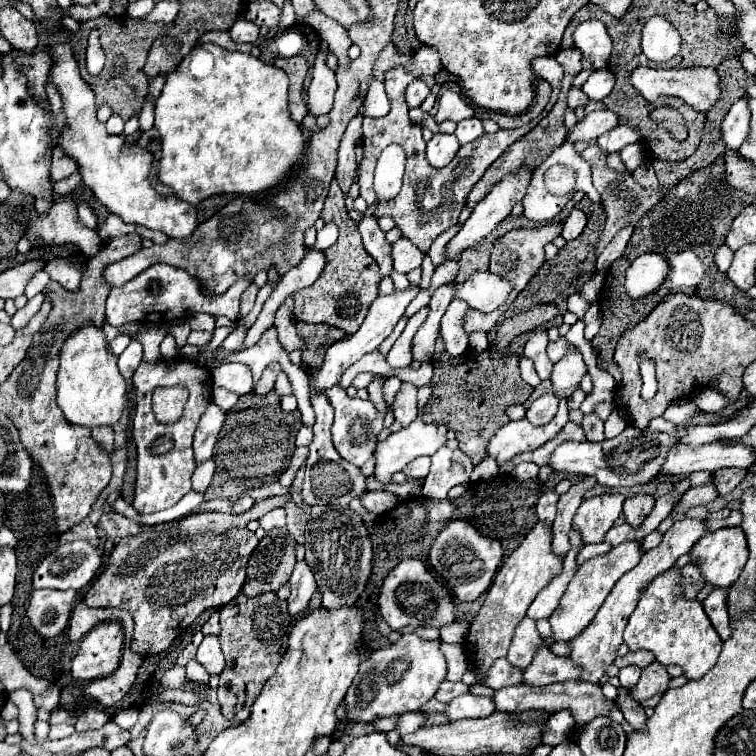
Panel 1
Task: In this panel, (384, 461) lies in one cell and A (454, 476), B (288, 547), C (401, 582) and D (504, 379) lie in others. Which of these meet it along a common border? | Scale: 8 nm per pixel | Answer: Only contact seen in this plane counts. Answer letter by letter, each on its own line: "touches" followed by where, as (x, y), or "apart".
A: touches (437, 449)
B: apart
C: apart
D: touches (433, 423)

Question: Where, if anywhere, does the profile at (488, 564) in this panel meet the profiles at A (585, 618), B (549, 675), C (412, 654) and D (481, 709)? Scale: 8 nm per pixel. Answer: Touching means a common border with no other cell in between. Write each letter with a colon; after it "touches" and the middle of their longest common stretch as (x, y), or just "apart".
A: apart
B: apart
C: apart
D: apart

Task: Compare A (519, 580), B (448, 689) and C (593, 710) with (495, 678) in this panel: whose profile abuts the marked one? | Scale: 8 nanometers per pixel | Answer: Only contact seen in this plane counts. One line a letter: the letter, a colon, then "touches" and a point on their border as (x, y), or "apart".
A: touches (492, 664)
B: apart
C: touches (508, 686)

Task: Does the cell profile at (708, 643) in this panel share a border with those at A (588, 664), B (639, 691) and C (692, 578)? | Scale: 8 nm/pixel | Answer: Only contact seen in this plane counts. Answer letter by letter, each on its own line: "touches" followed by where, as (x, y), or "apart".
A: touches (640, 598)
B: touches (660, 662)
C: touches (681, 588)

